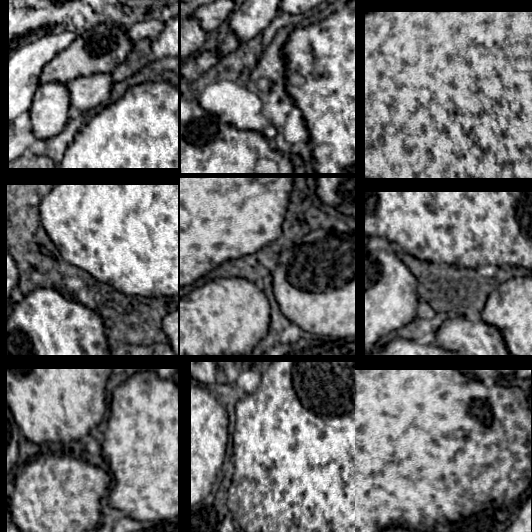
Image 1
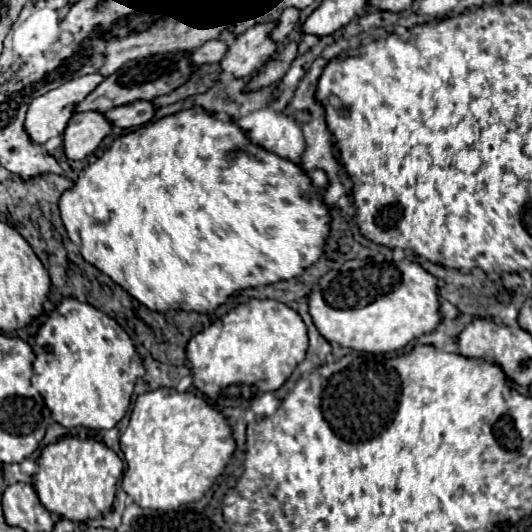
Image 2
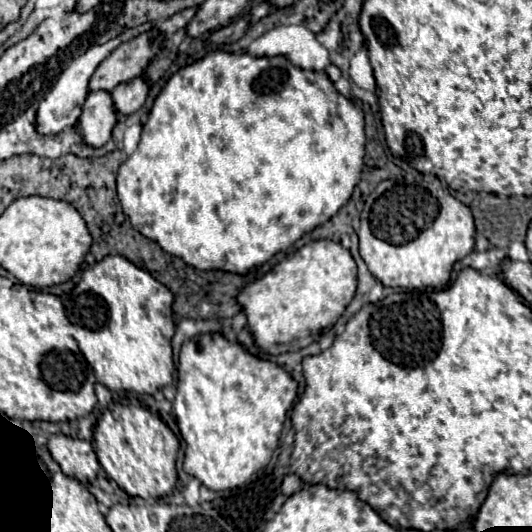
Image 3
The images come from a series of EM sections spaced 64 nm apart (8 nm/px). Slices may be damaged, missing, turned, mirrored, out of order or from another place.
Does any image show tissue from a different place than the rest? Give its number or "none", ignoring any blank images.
none

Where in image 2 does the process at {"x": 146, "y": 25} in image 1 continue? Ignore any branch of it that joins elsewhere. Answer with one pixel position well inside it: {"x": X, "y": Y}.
{"x": 213, "y": 52}

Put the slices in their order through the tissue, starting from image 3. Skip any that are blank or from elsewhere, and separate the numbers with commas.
3, 1, 2

